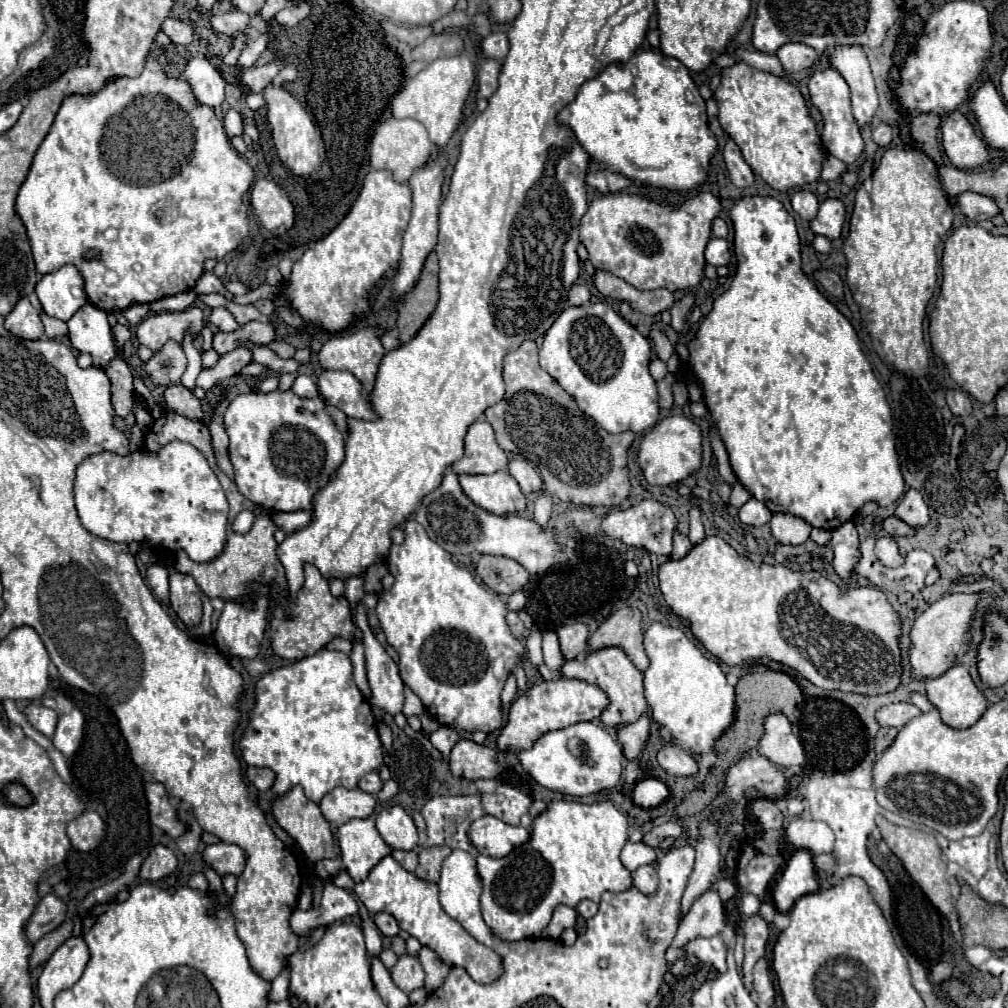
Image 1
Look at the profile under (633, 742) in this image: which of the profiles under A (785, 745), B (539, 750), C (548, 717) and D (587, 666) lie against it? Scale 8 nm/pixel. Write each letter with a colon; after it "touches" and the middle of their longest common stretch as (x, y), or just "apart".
A: apart
B: touches (622, 749)
C: apart
D: touches (632, 722)

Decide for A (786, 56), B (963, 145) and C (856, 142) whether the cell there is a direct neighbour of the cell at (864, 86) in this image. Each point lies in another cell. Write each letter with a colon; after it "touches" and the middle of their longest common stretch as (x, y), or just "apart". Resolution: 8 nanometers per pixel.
A: touches (812, 64)
B: apart
C: touches (849, 94)

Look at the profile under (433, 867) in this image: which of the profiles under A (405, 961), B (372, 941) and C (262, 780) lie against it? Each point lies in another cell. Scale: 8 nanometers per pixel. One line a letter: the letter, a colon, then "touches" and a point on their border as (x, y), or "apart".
A: apart
B: apart
C: apart

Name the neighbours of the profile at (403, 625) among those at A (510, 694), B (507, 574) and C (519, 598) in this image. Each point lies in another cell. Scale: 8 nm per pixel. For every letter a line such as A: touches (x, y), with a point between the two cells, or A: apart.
A: touches (502, 690)
B: touches (483, 584)
C: touches (505, 603)

